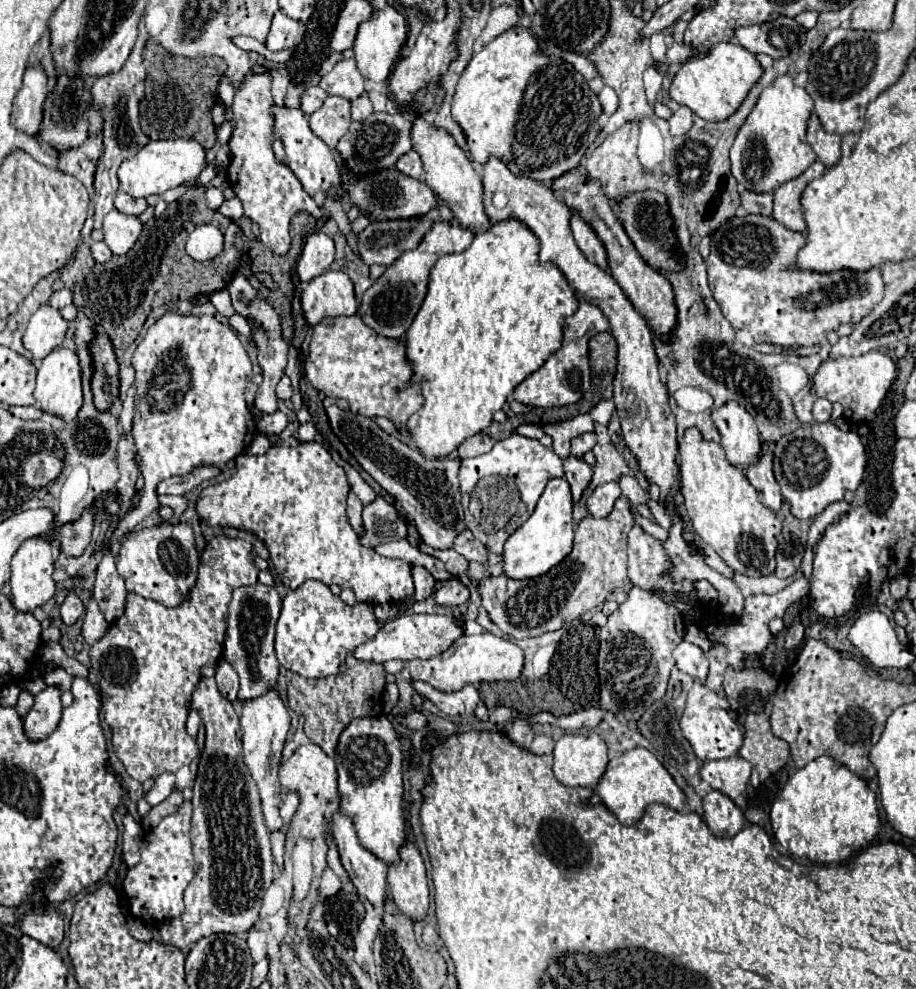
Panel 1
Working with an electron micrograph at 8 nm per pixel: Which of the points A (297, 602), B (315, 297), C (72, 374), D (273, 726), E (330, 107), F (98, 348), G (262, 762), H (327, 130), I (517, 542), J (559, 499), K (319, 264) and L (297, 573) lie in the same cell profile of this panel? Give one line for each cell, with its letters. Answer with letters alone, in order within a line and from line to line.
A
B
C
D G
E H
F
I J
K
L

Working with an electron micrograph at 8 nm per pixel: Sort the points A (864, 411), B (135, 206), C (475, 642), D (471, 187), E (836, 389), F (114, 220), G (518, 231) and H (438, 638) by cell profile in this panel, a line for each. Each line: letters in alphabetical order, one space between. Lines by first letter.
A E
B
C
D
F
G
H

